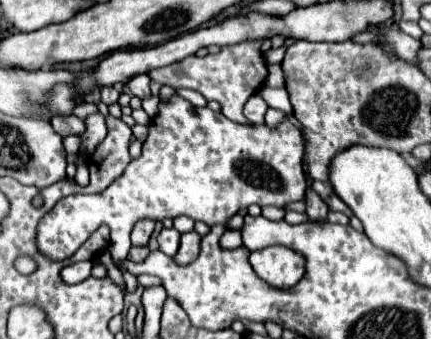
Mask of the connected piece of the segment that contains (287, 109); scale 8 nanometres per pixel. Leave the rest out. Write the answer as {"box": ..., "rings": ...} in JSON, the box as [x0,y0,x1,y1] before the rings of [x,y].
{"box":[259,87,293,115],"rings":[[[265,87],[259,91],[261,97],[269,103],[269,107],[273,109],[279,109],[283,111],[285,115],[291,115],[293,109],[291,109],[291,103],[289,103],[289,95],[287,95],[287,89],[281,87],[281,89],[273,89],[273,87]]]}

